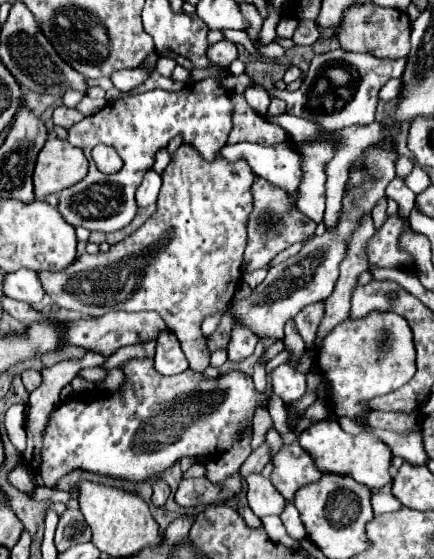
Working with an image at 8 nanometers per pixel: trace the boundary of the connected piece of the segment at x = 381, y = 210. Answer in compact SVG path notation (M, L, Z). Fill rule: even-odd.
M384 198L384 200L378 204L378 208L374 208L374 210L372 210L374 228L376 228L376 230L380 230L380 228L382 228L382 224L386 222L386 218L388 218L388 216L386 216L386 198Z

